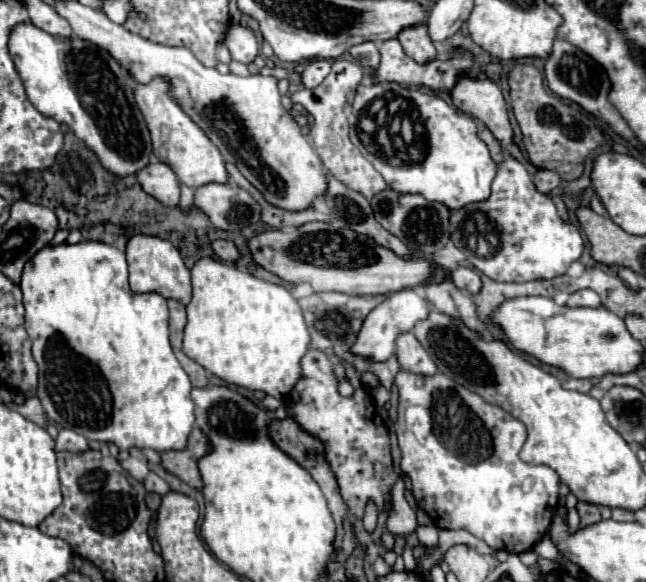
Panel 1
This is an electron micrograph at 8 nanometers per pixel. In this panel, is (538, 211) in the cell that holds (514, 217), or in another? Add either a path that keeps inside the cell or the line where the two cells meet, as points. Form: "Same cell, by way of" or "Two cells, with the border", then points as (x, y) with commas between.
Same cell, by way of (517, 220)

